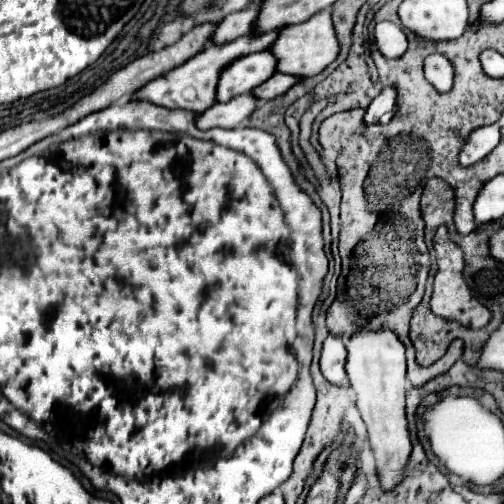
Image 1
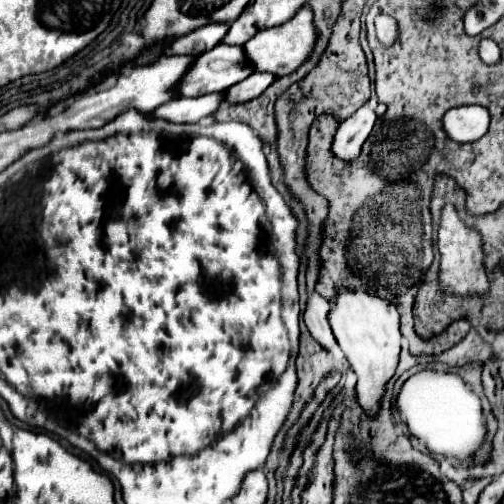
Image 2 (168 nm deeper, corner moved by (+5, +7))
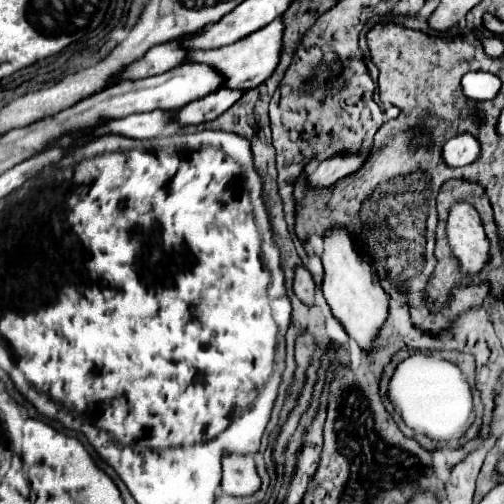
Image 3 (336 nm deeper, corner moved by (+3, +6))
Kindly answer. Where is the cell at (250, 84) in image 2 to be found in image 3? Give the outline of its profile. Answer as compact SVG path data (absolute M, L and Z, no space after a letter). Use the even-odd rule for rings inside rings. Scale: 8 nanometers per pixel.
M223 86L221 90L217 90L217 94L209 94L197 102L189 102L183 108L179 108L177 122L181 126L209 122L209 120L217 118L219 114L223 114L225 110L229 110L243 94L245 94L245 90L231 90L231 88Z

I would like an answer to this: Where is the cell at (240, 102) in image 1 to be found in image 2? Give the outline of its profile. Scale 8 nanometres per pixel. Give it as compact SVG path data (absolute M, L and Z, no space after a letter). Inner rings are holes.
M223 93L201 95L195 99L179 97L179 101L169 101L167 105L161 105L159 109L151 111L151 115L147 117L163 117L165 121L171 123L199 123L201 119L215 113L221 103L223 103Z

